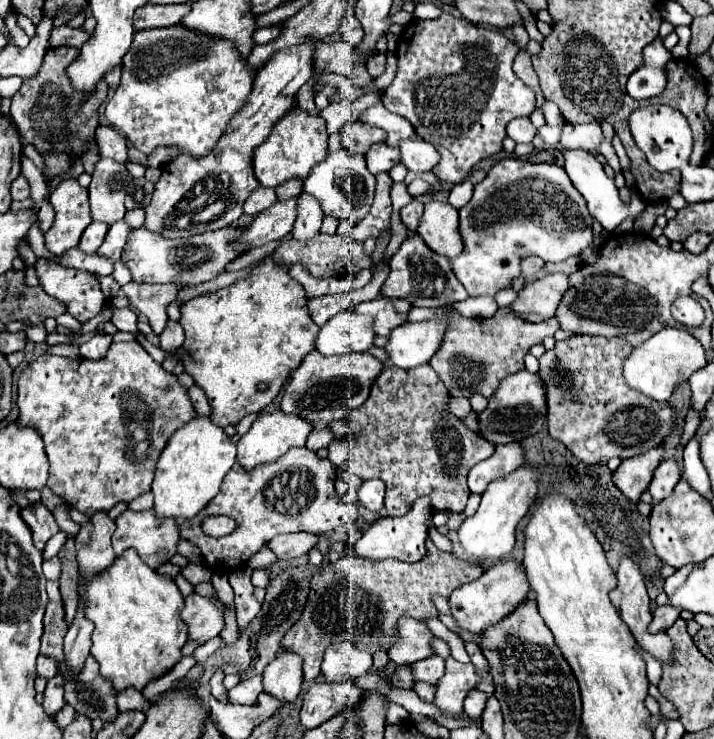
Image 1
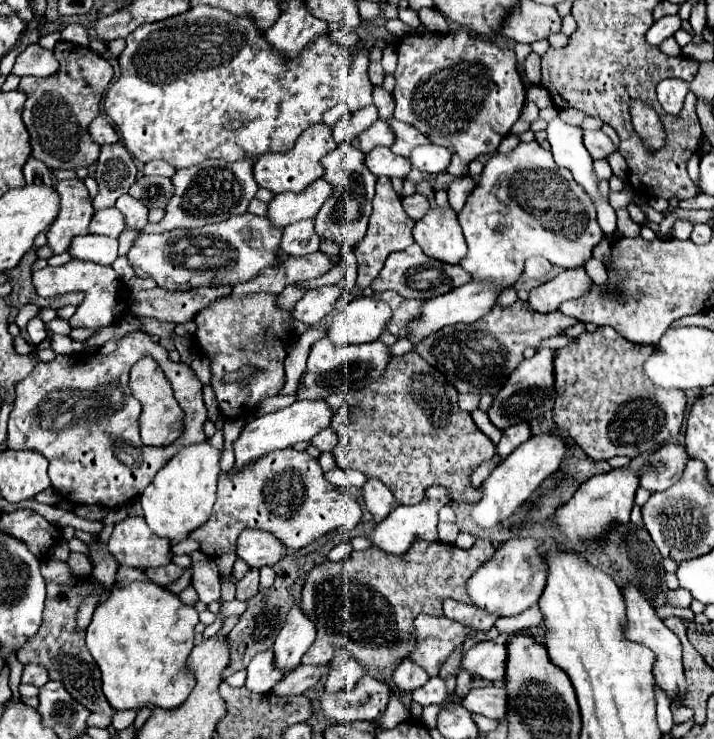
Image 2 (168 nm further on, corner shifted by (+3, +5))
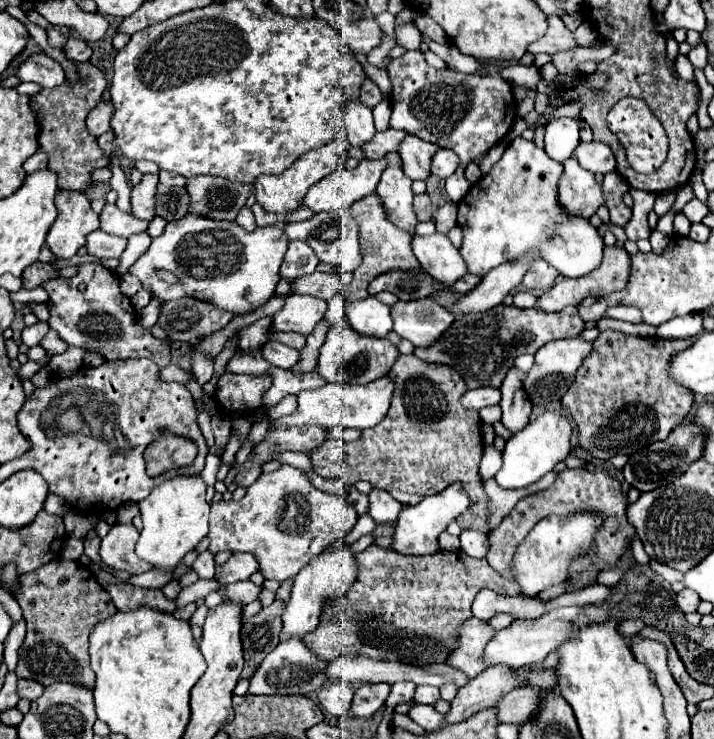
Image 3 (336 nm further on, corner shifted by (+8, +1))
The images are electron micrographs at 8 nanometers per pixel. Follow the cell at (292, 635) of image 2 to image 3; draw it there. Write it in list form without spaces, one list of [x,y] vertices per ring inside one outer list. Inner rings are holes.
[[[340,545],[334,551],[324,551],[318,557],[314,557],[310,563],[306,563],[294,579],[292,595],[282,615],[284,637],[300,639],[304,633],[314,631],[320,613],[324,609],[324,601],[334,601],[336,597],[344,597],[344,593],[348,593],[348,589],[352,587],[354,579],[356,579],[356,555],[352,553],[350,545]]]

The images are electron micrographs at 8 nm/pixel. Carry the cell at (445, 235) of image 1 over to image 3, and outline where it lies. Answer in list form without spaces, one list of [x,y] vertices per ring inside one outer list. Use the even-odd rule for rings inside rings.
[[[438,231],[428,237],[414,237],[412,251],[422,263],[424,271],[448,287],[468,273],[460,251],[450,243],[446,235]]]

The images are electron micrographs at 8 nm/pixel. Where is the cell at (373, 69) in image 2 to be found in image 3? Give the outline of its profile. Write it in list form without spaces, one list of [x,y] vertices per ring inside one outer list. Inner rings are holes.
[[[366,79],[362,85],[362,93],[360,93],[360,101],[364,101],[364,105],[368,105],[370,109],[374,109],[380,101],[382,101],[382,93],[376,87],[376,83],[372,79]]]

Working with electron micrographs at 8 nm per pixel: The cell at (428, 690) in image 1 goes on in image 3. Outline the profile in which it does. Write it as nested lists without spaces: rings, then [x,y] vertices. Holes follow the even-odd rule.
[[[418,685],[416,687],[416,695],[414,695],[414,701],[416,703],[424,703],[424,705],[432,705],[440,699],[440,693],[436,687],[430,687],[430,685]]]

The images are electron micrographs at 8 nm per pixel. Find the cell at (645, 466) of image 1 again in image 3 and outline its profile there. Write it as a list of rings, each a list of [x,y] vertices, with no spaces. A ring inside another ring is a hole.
[[[572,513],[568,517],[550,515],[536,523],[536,527],[526,535],[524,543],[518,547],[512,563],[514,581],[520,583],[524,595],[536,595],[546,587],[564,583],[568,577],[570,563],[594,543],[594,531],[602,525],[600,517],[594,513]]]

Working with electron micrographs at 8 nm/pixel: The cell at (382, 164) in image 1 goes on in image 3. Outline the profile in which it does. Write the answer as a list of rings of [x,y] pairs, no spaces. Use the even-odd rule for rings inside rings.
[[[388,153],[386,161],[388,161],[388,167],[384,169],[380,177],[376,195],[380,197],[380,203],[384,205],[386,219],[398,229],[406,231],[410,237],[414,237],[418,219],[412,207],[412,199],[414,199],[412,179],[404,175],[398,153]]]

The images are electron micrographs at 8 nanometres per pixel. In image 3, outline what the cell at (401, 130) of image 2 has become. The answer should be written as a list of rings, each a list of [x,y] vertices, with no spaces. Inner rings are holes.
[[[408,135],[398,149],[404,163],[404,173],[410,179],[428,179],[430,163],[432,163],[432,157],[438,153],[438,149],[440,149],[438,145],[426,143],[416,135]]]

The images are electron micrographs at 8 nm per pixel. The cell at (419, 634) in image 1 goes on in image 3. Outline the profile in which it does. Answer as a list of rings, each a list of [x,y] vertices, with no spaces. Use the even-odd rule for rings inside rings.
[[[476,617],[460,625],[458,631],[460,631],[460,645],[448,657],[448,665],[464,671],[472,679],[490,667],[484,665],[480,657],[484,655],[484,645],[488,645],[488,641],[496,635],[496,631],[488,625],[488,621],[480,621]]]

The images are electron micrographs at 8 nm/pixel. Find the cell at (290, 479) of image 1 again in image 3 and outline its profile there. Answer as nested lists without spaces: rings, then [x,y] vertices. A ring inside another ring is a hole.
[[[282,465],[272,473],[262,473],[238,501],[212,503],[210,513],[210,549],[212,553],[234,551],[252,553],[266,579],[294,579],[310,559],[320,555],[328,545],[344,539],[358,515],[344,499],[318,491],[304,471]]]

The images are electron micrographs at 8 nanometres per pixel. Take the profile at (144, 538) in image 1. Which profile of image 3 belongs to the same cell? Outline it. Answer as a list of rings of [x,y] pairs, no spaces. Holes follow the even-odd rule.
[[[116,523],[100,543],[100,557],[112,569],[126,571],[130,575],[140,575],[148,571],[150,565],[134,553],[136,541],[138,541],[138,531],[134,525]]]

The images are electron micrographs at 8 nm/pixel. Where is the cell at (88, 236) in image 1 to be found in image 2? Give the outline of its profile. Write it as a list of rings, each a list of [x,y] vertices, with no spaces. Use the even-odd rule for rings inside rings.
[[[101,209],[95,211],[91,223],[89,223],[89,231],[95,235],[107,235],[107,237],[117,237],[123,229],[123,215],[115,209]]]

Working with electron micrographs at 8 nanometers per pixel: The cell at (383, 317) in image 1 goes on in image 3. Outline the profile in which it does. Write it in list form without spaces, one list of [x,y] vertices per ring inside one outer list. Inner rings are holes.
[[[416,299],[416,301],[398,301],[392,307],[394,331],[412,341],[416,347],[432,345],[448,325],[452,325],[454,315],[438,305],[434,299]]]

